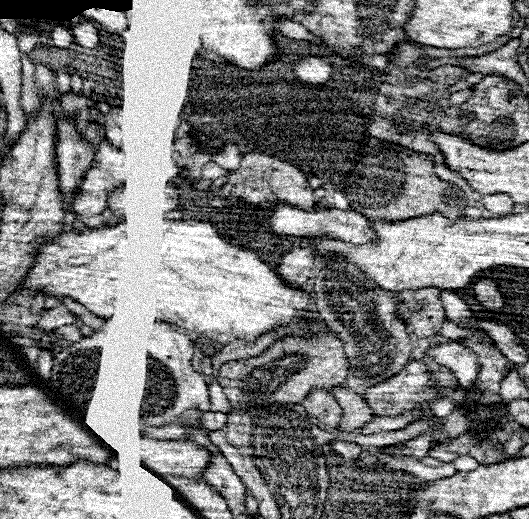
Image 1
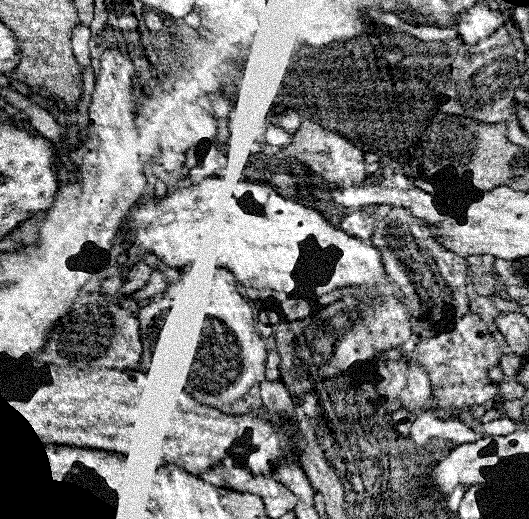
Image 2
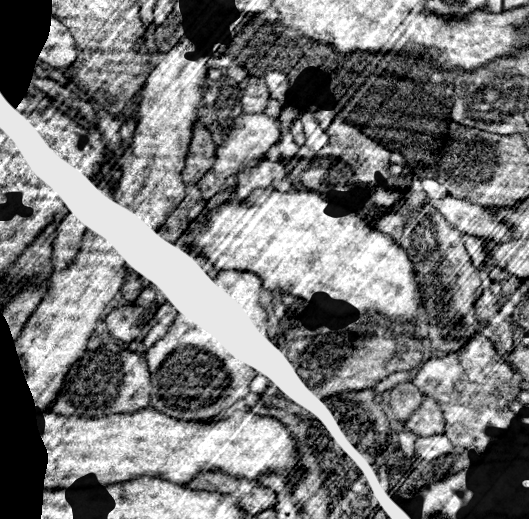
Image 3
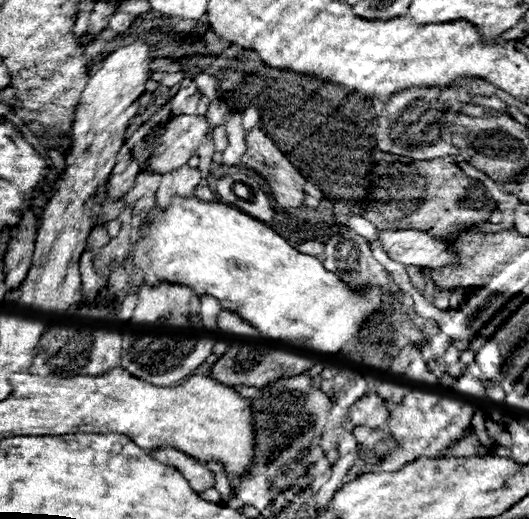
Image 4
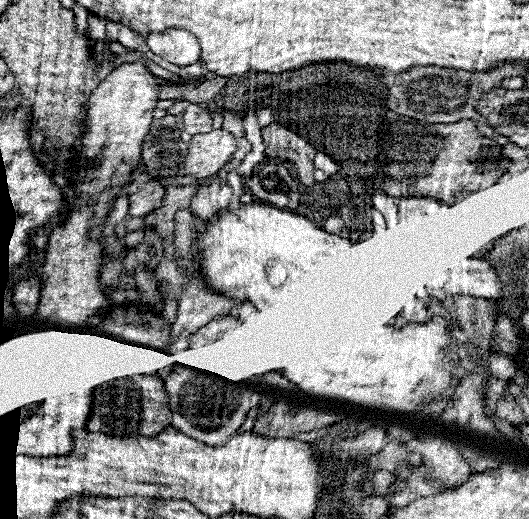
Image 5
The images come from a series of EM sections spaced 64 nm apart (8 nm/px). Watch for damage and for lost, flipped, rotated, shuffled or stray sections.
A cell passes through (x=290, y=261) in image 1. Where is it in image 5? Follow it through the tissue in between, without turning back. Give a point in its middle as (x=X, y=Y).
(x=335, y=226)

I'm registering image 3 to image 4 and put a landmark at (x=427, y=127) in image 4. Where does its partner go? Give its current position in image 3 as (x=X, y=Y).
(x=504, y=104)

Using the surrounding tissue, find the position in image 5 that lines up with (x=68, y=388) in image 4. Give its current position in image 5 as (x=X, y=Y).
(x=123, y=443)

